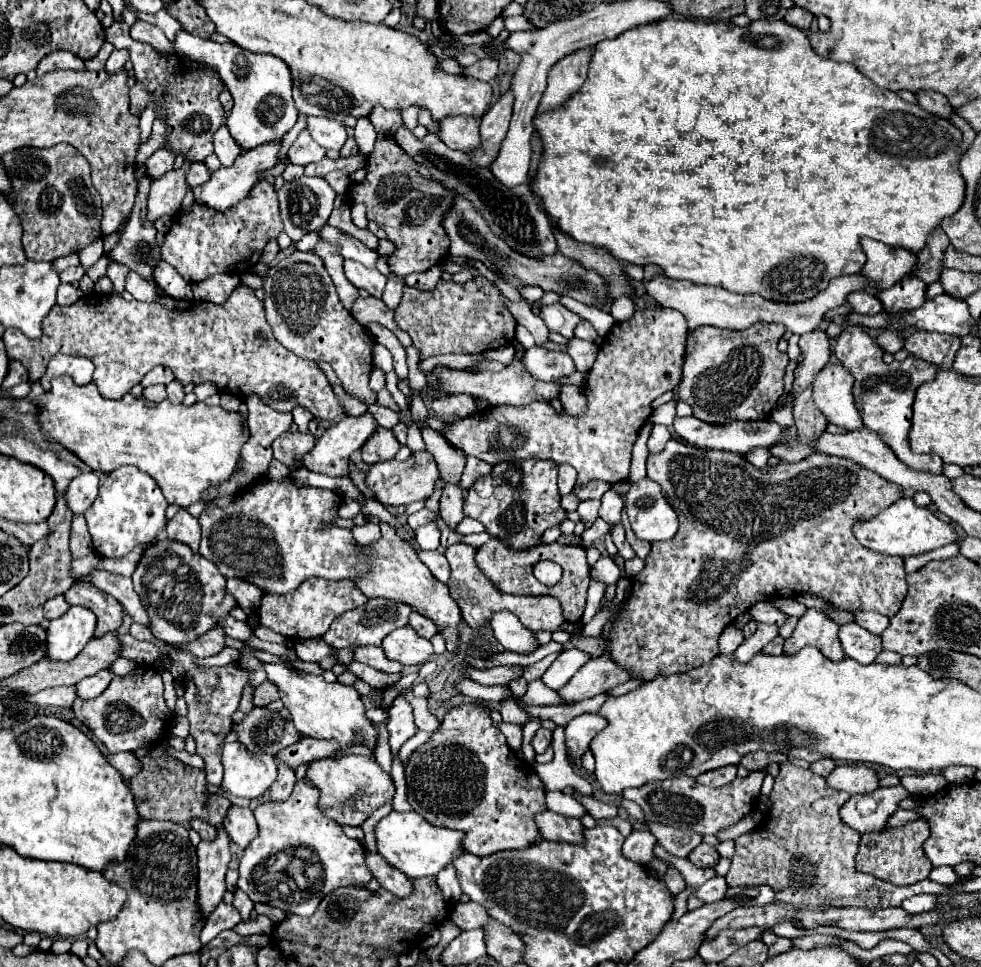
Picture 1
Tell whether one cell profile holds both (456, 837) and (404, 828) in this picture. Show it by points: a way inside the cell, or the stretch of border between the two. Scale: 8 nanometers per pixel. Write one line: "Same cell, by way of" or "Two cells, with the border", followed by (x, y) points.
Same cell, by way of (403, 841)

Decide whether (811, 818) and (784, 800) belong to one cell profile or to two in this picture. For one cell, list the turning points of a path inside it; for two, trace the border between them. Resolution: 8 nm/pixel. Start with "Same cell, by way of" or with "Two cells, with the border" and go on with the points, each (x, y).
Same cell, by way of (802, 806)

